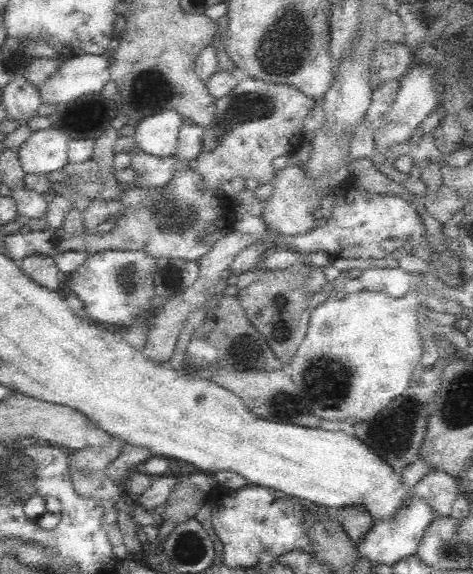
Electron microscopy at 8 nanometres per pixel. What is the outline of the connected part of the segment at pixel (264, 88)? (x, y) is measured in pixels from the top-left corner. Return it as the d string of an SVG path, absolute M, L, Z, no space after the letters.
M236 69L236 77L238 77L240 83L232 89L232 93L228 93L226 97L216 101L216 109L214 109L214 115L212 115L212 125L208 125L204 129L200 157L196 157L196 161L192 161L192 165L196 167L196 171L200 171L204 181L208 181L208 185L212 185L212 187L220 185L220 189L224 191L226 197L230 197L234 201L240 201L242 191L248 187L250 181L256 183L256 187L250 189L250 191L256 191L260 185L266 185L276 177L276 169L272 165L274 159L296 157L302 143L306 141L304 133L302 133L302 129L304 129L302 121L320 103L306 97L304 93L300 93L292 85L270 85L266 81L248 77L248 73L244 73L240 69Z

